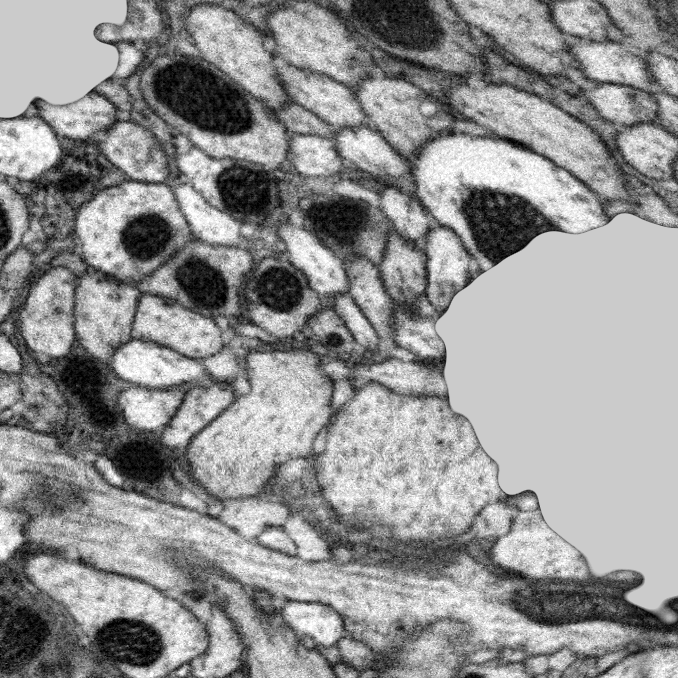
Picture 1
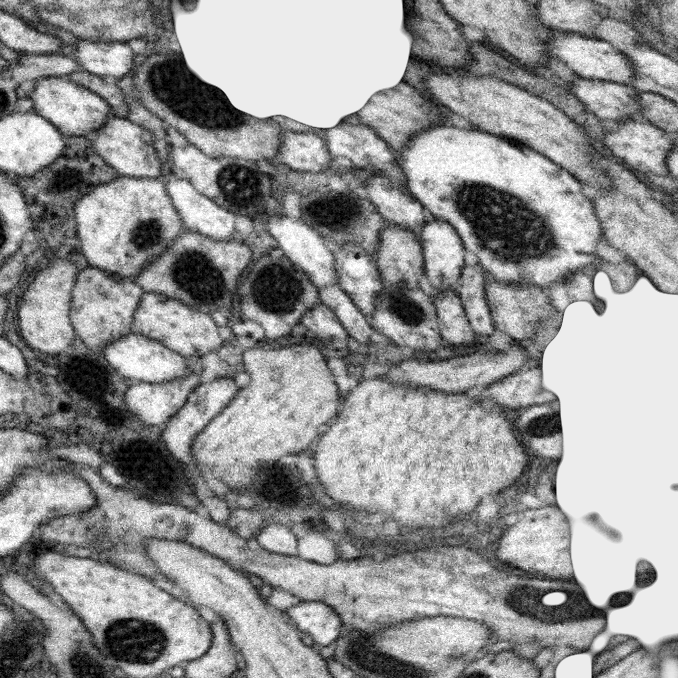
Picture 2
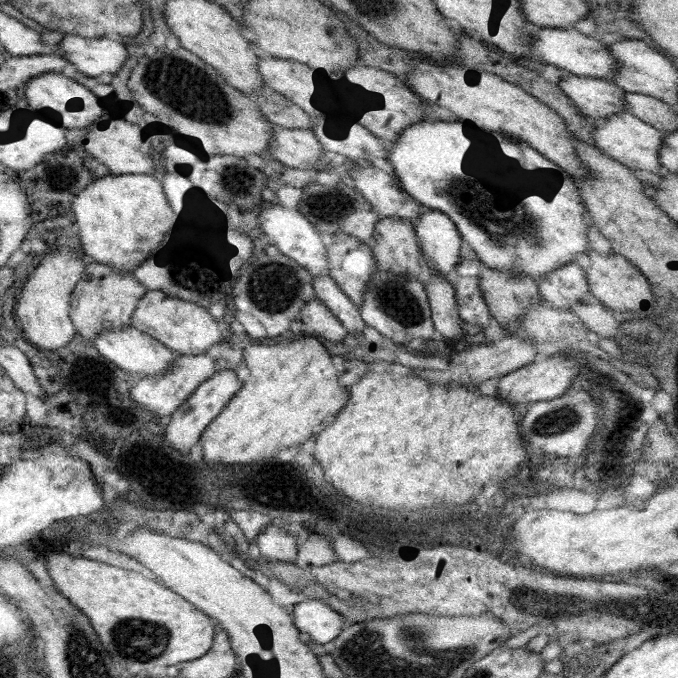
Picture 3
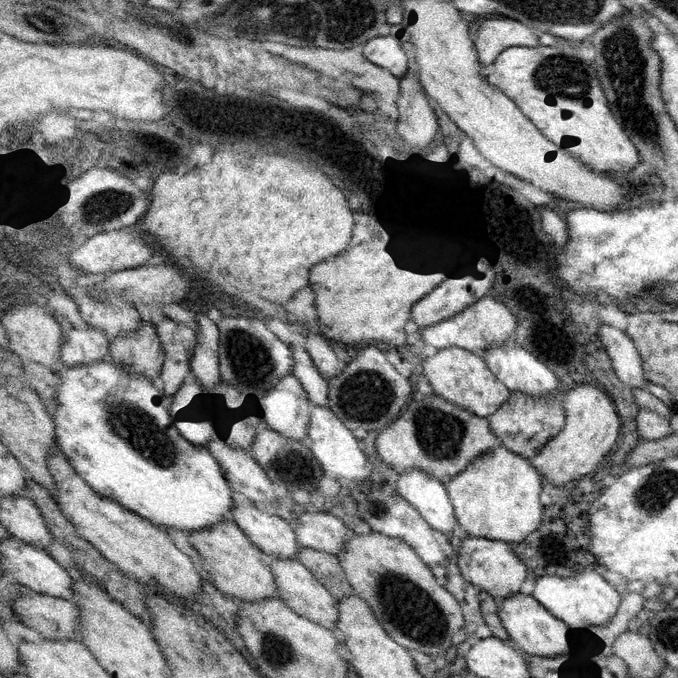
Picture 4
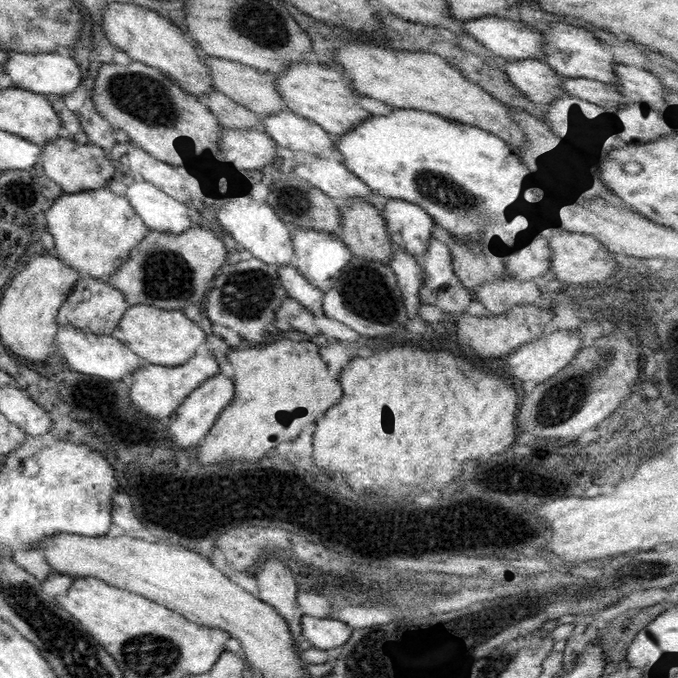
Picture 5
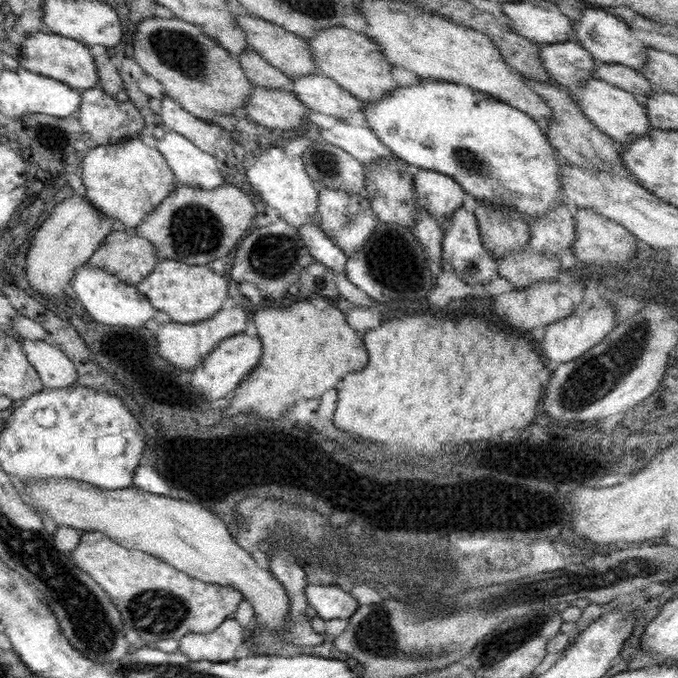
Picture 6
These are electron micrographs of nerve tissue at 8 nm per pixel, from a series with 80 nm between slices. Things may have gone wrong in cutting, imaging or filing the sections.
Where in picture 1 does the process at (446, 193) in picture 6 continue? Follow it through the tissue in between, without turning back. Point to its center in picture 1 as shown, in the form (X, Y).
(447, 262)

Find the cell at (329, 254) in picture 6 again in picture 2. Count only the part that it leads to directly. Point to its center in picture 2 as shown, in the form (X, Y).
(357, 326)

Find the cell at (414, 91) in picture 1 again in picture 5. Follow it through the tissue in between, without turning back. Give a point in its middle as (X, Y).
(320, 93)

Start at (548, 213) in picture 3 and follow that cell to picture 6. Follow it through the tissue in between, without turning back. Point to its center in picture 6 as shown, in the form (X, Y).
(500, 157)

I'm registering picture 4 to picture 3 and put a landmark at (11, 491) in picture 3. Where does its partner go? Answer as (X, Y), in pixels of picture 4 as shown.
(662, 249)

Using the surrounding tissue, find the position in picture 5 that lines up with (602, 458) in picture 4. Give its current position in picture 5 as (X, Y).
(7, 300)

